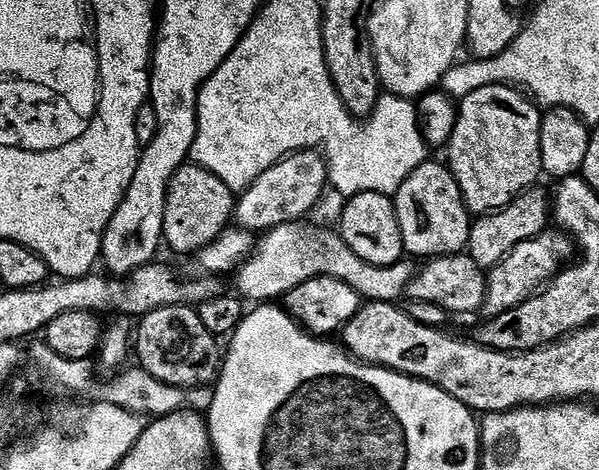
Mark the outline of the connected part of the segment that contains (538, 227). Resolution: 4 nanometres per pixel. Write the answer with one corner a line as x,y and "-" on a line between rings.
533,185
524,191
510,205
491,215
479,216
473,222
472,232
468,238
466,254
480,267
491,269
497,267
510,252
523,248
531,239
536,239
544,231
548,219
550,223
550,200
554,191
550,186

